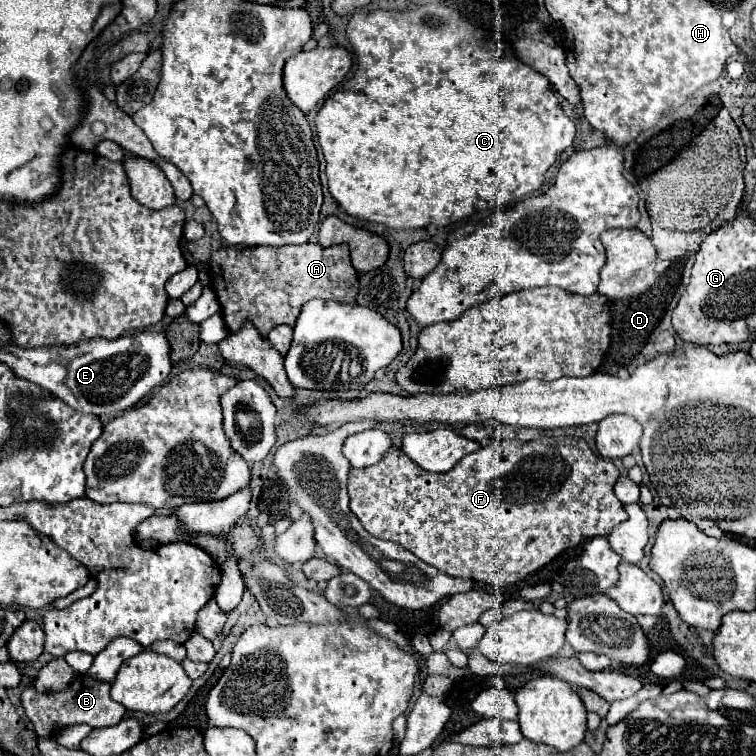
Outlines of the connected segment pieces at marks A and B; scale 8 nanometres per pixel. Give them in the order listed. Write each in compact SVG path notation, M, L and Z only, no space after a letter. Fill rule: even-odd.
M288 244L288 246L254 246L254 248L220 248L212 252L212 262L208 262L208 272L212 274L212 290L222 306L222 316L228 332L238 332L244 322L252 322L260 336L268 336L274 326L288 324L294 326L302 310L302 304L312 298L345 302L354 299L359 289L358 272L350 264L350 252L346 244L338 246L320 246L320 244ZM350 283L347 294L341 299L334 295L337 287Z
M78 674L72 680L72 684L68 686L68 690L62 690L62 692L38 694L34 688L26 688L22 692L22 706L26 710L26 716L34 722L36 734L42 736L42 738L48 738L56 730L78 724L78 722L86 722L92 728L114 726L126 714L126 708L118 706L118 702L114 702L110 698L110 684L108 682L98 682L98 680L90 678L88 674Z

